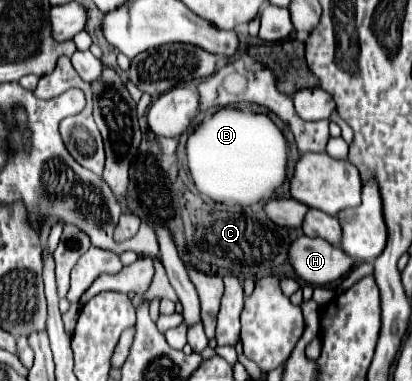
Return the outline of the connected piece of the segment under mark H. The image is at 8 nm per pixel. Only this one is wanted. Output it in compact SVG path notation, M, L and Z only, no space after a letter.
M297 237L289 245L289 263L295 275L309 285L329 285L347 275L353 259L319 237Z

